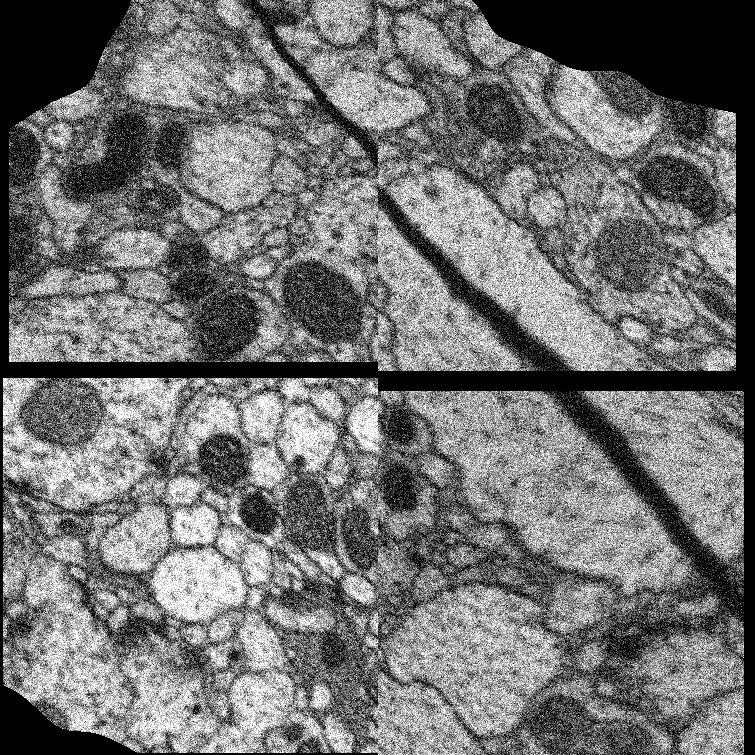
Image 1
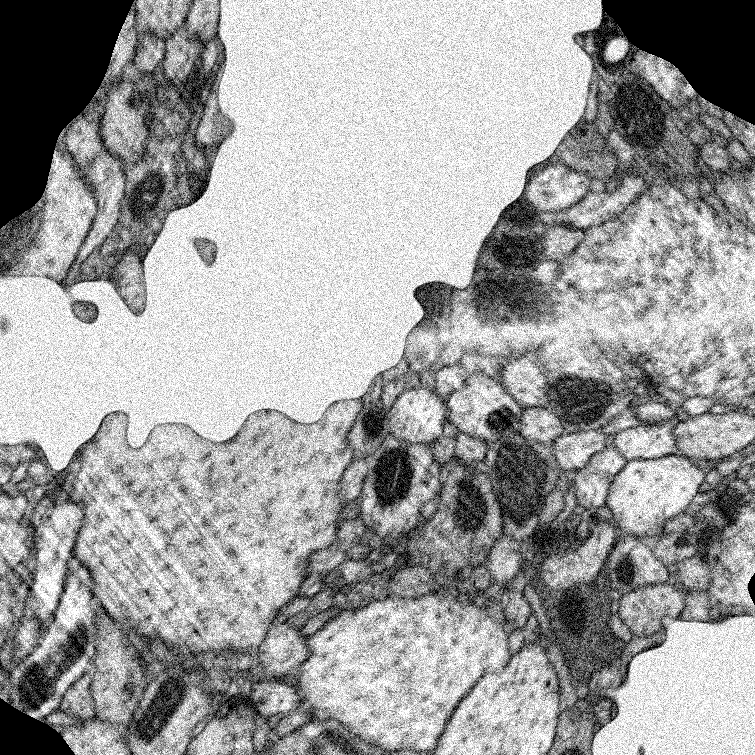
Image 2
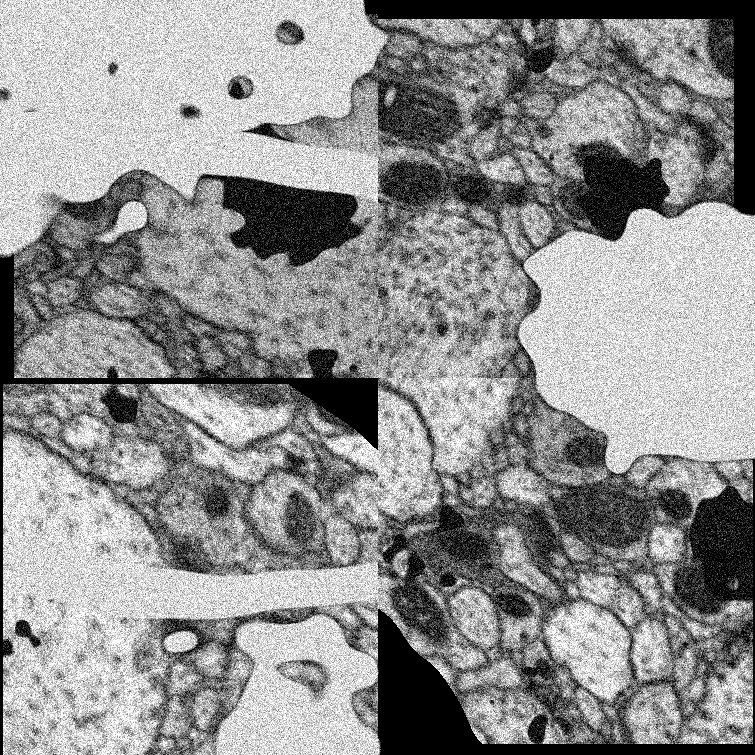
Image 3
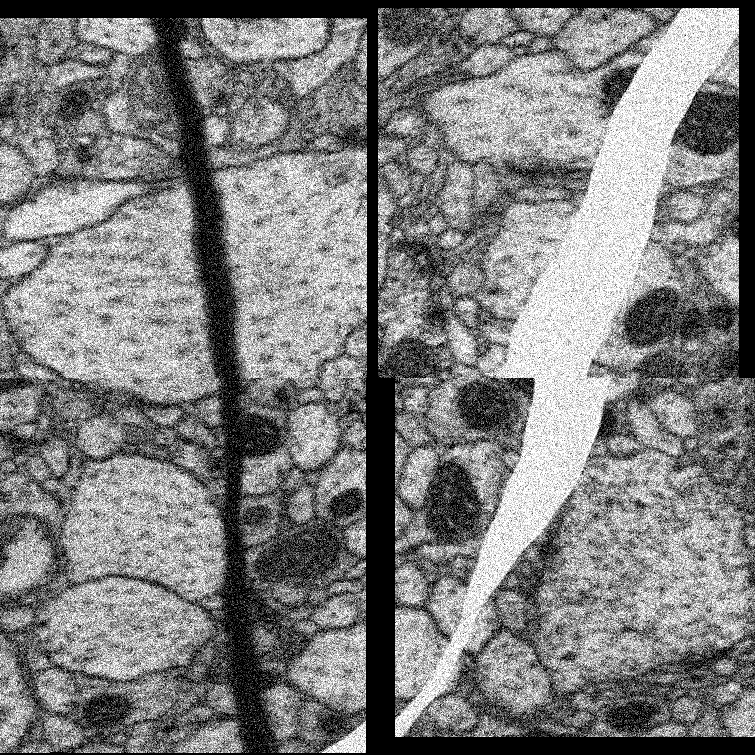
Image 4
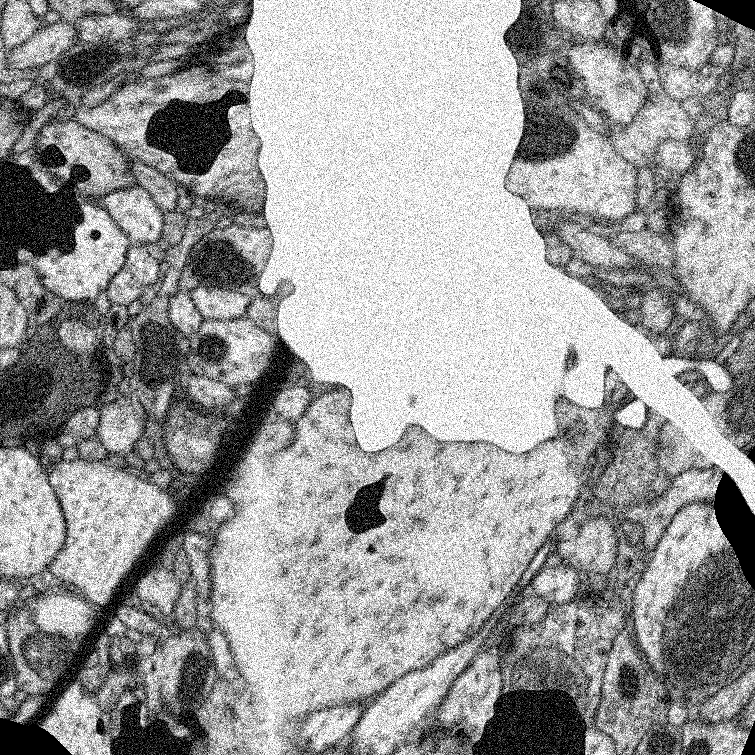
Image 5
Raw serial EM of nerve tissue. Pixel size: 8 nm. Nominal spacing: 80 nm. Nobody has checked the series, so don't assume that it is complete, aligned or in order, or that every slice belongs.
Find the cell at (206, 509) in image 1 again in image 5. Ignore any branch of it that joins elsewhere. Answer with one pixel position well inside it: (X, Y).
(138, 216)

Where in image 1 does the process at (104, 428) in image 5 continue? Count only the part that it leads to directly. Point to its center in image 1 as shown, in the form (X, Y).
(363, 592)

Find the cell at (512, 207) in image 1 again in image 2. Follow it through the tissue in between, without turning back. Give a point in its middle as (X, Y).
(128, 281)

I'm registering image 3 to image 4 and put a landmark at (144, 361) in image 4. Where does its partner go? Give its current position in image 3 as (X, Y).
(234, 262)

